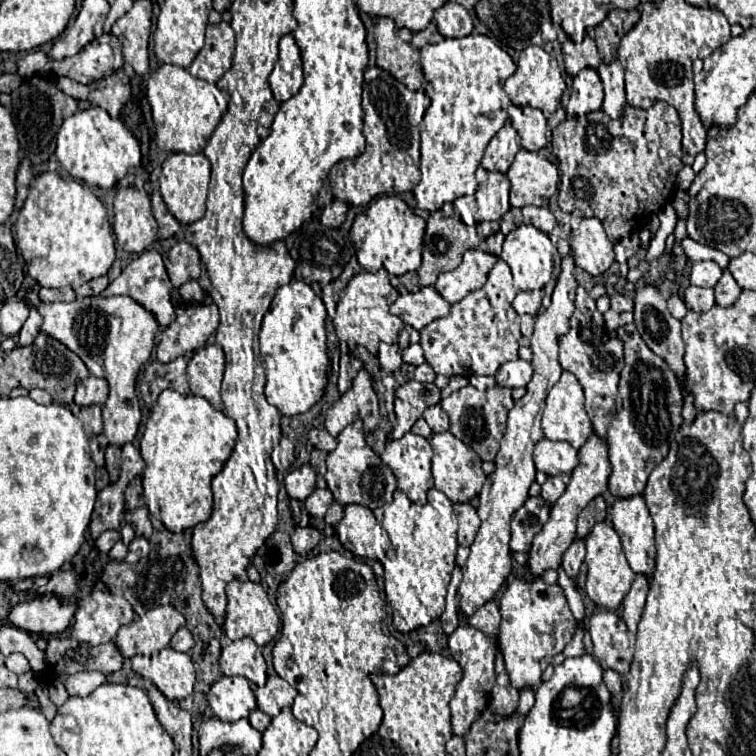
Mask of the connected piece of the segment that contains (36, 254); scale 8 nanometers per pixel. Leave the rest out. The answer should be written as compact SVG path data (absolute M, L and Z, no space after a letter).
M47 171L41 173L29 187L29 197L19 211L17 223L15 223L15 241L19 247L27 273L41 285L41 287L51 287L51 289L61 289L61 287L77 287L83 285L95 277L107 275L115 261L115 239L111 235L111 225L107 219L107 209L103 203L91 193L87 185L81 181L75 181L71 177L61 177L57 171Z

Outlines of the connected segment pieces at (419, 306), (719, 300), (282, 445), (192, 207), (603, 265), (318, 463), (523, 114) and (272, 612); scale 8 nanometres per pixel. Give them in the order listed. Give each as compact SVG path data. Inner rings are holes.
M421 287L417 293L399 295L389 311L405 325L411 325L419 331L431 321L445 317L449 313L449 307L451 305L435 291L435 287Z
M725 269L723 277L715 285L715 303L721 307L729 307L739 299L739 293L741 293L741 287L733 279L733 275Z
M281 437L278 446L274 447L271 453L271 460L277 471L284 472L295 463L294 445L287 437Z
M173 153L165 159L163 163L163 171L159 177L159 185L161 185L161 195L163 201L167 203L169 211L173 213L173 217L183 223L189 225L197 219L201 219L205 215L205 199L207 199L207 187L209 187L209 173L211 173L211 163L203 153Z
M595 217L583 219L571 233L571 249L577 267L593 277L605 273L615 259L613 243L607 239L603 225Z
M313 449L311 451L311 457L309 457L309 465L317 473L317 487L319 489L325 489L327 487L327 483L323 479L323 475L325 475L325 457L327 457L327 453L325 451L319 451L319 449Z
M509 107L509 121L515 127L515 131L521 137L521 145L527 151L539 151L547 145L547 129L545 129L545 117L539 109L533 107Z
M231 581L227 585L227 615L225 615L225 625L223 631L229 639L243 639L251 637L259 647L267 645L279 631L279 615L275 606L269 601L265 589L261 583L251 583L251 581Z

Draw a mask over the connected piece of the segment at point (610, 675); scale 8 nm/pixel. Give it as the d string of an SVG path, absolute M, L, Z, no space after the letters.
M607 669L607 671L603 673L603 681L605 681L607 689L611 691L611 695L619 701L619 699L621 699L621 693L623 693L623 677L621 677L621 683L619 683L619 673Z

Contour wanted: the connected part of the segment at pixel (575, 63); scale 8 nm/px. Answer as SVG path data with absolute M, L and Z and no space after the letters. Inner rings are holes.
M589 35L581 43L575 43L571 39L565 41L563 43L563 59L565 59L565 69L571 77L577 75L581 69L587 69L587 67L597 69L601 65L601 57L597 53L595 41Z

